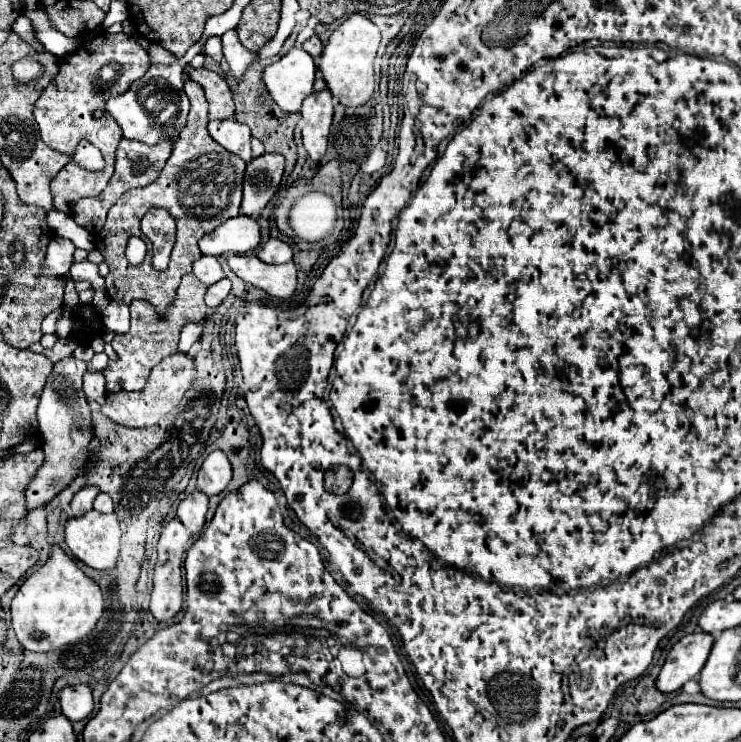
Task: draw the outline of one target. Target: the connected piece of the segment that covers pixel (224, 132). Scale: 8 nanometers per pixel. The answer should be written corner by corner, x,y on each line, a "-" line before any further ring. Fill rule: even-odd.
235,119
209,121
211,137
227,151
239,155
243,161
251,161
251,129

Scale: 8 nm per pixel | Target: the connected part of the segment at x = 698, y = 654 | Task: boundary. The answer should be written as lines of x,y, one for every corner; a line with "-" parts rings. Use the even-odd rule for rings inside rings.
691,633
679,639
669,655
665,665
659,671
659,677
655,681
657,691
661,693
673,693
683,687
689,679
695,679
699,675
699,669
703,669
709,651
713,645
713,637
707,633

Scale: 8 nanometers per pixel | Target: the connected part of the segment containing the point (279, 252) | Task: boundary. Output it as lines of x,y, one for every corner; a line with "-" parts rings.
269,239
257,253
257,257
263,263
287,263
293,257
293,251
287,243
279,241
279,239

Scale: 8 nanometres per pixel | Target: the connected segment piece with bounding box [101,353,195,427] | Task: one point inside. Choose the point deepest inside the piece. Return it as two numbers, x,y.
171,378

